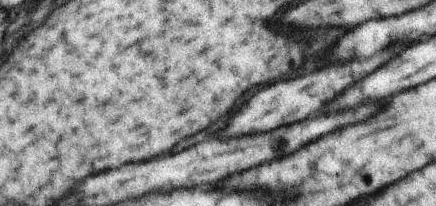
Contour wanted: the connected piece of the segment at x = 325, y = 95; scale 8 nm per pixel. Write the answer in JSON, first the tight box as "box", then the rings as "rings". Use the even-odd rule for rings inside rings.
{"box":[222,42,402,136],"rings":[[[396,42],[396,44],[390,44],[386,50],[382,50],[380,56],[374,54],[372,58],[366,58],[366,60],[334,62],[334,64],[328,64],[320,70],[314,70],[314,74],[304,74],[302,78],[274,82],[274,84],[258,90],[252,98],[248,98],[246,104],[238,110],[238,114],[234,114],[232,120],[228,120],[222,134],[224,136],[240,136],[240,134],[248,134],[248,132],[266,132],[266,130],[272,130],[276,126],[286,126],[286,124],[304,120],[306,116],[312,114],[312,110],[314,110],[314,114],[324,114],[326,104],[332,102],[334,96],[338,96],[344,88],[362,80],[370,72],[374,72],[378,66],[382,66],[392,56],[396,56],[400,50],[402,50],[402,44]]]}

